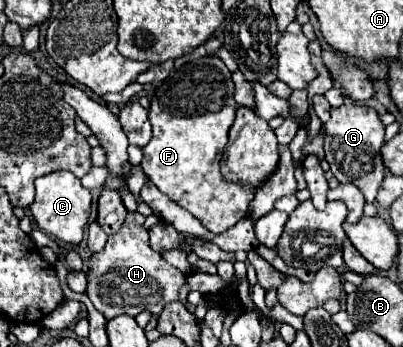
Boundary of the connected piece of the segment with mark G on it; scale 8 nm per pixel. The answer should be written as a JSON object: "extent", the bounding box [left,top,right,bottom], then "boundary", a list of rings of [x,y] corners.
{"extent":[324,103,384,203],"boundary":[[[344,103],[342,107],[332,109],[330,115],[332,117],[324,125],[324,151],[326,161],[330,163],[330,171],[340,183],[354,183],[364,193],[366,201],[374,203],[378,187],[384,179],[384,163],[380,157],[380,147],[384,143],[384,125],[380,123],[380,117],[372,107],[358,103]]]}

